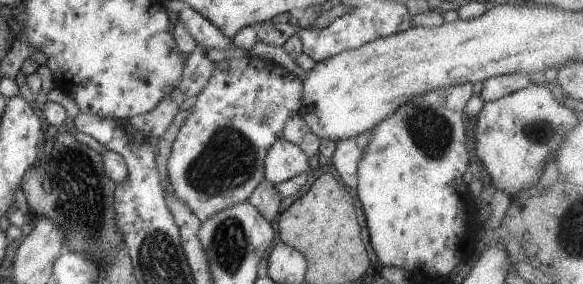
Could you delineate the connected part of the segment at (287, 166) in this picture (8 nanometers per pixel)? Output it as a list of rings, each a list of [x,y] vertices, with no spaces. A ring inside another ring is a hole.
[[[280,137],[266,153],[264,159],[264,178],[270,184],[278,184],[311,169],[308,157],[286,139]]]

